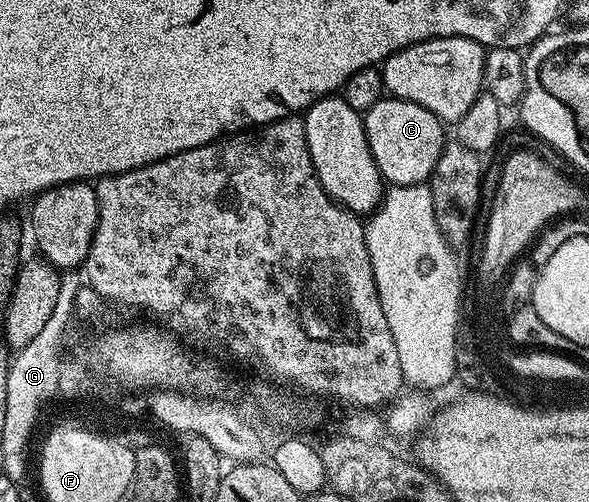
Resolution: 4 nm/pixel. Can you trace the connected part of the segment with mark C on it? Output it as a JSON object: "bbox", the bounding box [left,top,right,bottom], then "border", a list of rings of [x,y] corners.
{"bbox":[364,97,448,187],"border":[[[383,97],[364,112],[366,136],[378,171],[387,184],[396,187],[417,187],[425,184],[440,161],[442,148],[448,142],[447,128],[424,105],[412,101]]]}

